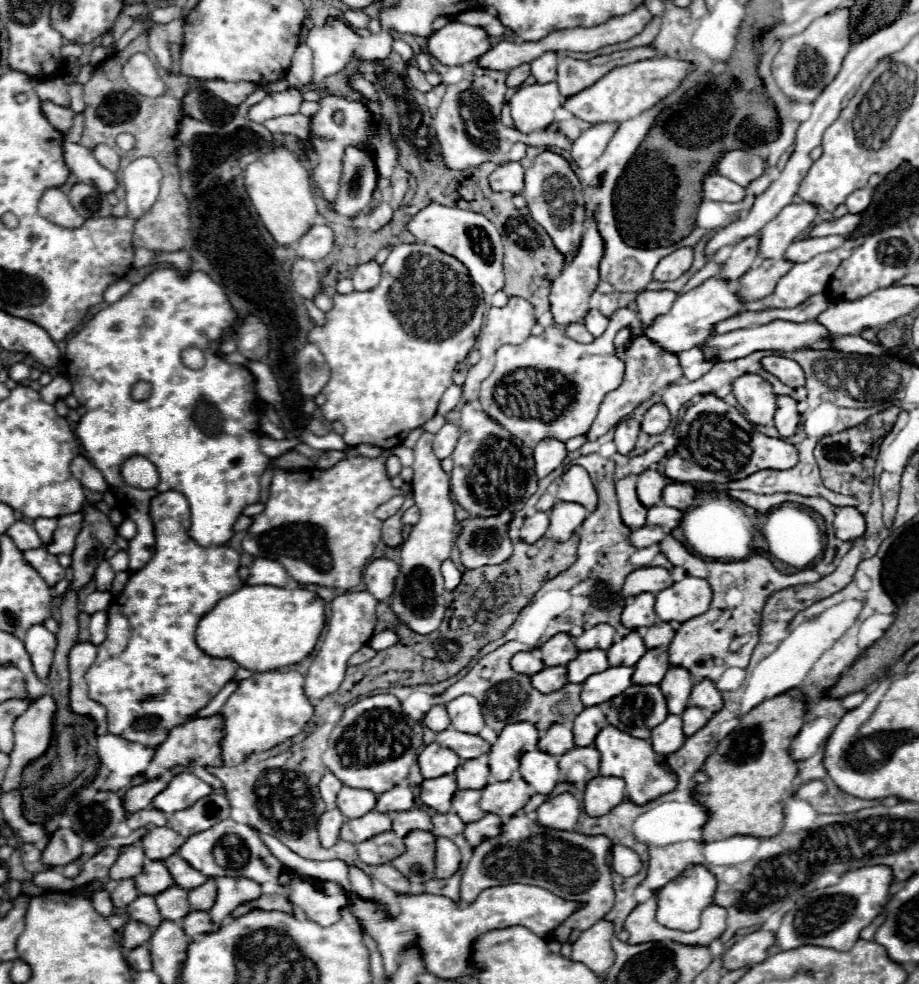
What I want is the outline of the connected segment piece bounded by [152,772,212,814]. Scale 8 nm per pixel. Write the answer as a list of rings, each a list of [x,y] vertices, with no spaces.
[[[182,772],[178,776],[172,778],[172,782],[168,784],[168,788],[164,792],[160,792],[154,798],[154,806],[166,814],[190,808],[194,802],[198,802],[200,798],[208,796],[212,792],[212,786],[202,782],[198,776],[194,776],[192,772]]]

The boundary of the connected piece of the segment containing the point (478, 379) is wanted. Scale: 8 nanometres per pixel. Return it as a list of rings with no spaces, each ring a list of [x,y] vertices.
[[[512,296],[508,298],[508,304],[502,306],[502,308],[490,308],[486,312],[486,318],[484,318],[484,324],[480,328],[480,334],[478,334],[478,350],[482,354],[480,362],[470,366],[468,370],[468,376],[466,376],[466,382],[462,386],[462,392],[464,392],[464,400],[470,402],[470,400],[476,400],[478,398],[478,392],[480,392],[480,384],[490,376],[492,368],[494,368],[494,354],[496,350],[506,344],[506,342],[518,342],[522,344],[528,336],[530,336],[530,330],[534,326],[536,318],[534,318],[534,308],[532,304],[528,304],[528,300],[524,298],[518,298],[518,296]]]

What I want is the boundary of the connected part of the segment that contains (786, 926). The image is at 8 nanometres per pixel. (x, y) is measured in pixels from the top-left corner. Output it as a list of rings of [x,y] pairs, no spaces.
[[[864,866],[860,870],[846,872],[838,884],[812,892],[800,898],[782,918],[776,930],[776,946],[780,950],[792,950],[806,944],[816,944],[834,950],[850,950],[858,940],[858,934],[868,926],[884,908],[888,900],[888,888],[892,884],[892,870],[888,866]]]

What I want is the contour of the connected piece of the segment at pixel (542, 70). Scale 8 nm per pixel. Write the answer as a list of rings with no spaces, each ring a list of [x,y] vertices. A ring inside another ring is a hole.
[[[546,52],[540,58],[536,58],[530,66],[532,66],[532,76],[536,78],[538,84],[552,82],[552,80],[556,80],[558,56],[556,56],[556,52]]]

